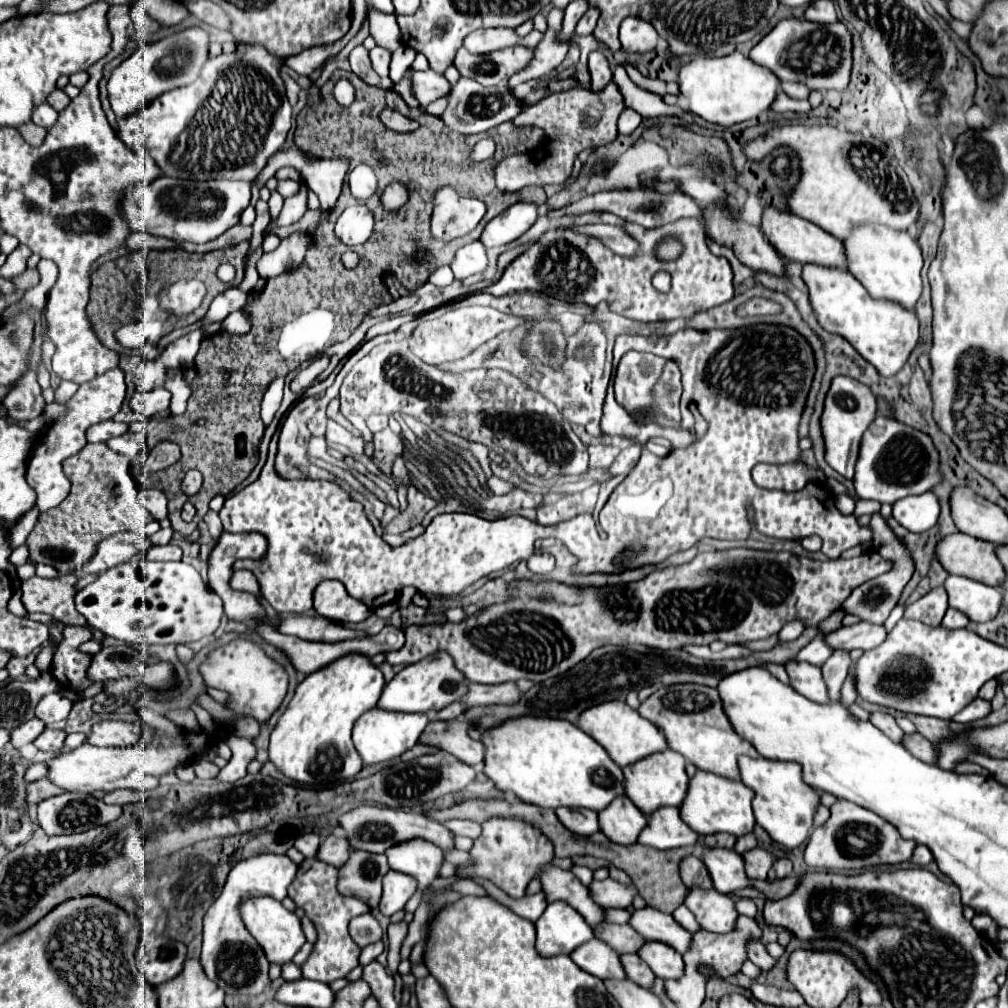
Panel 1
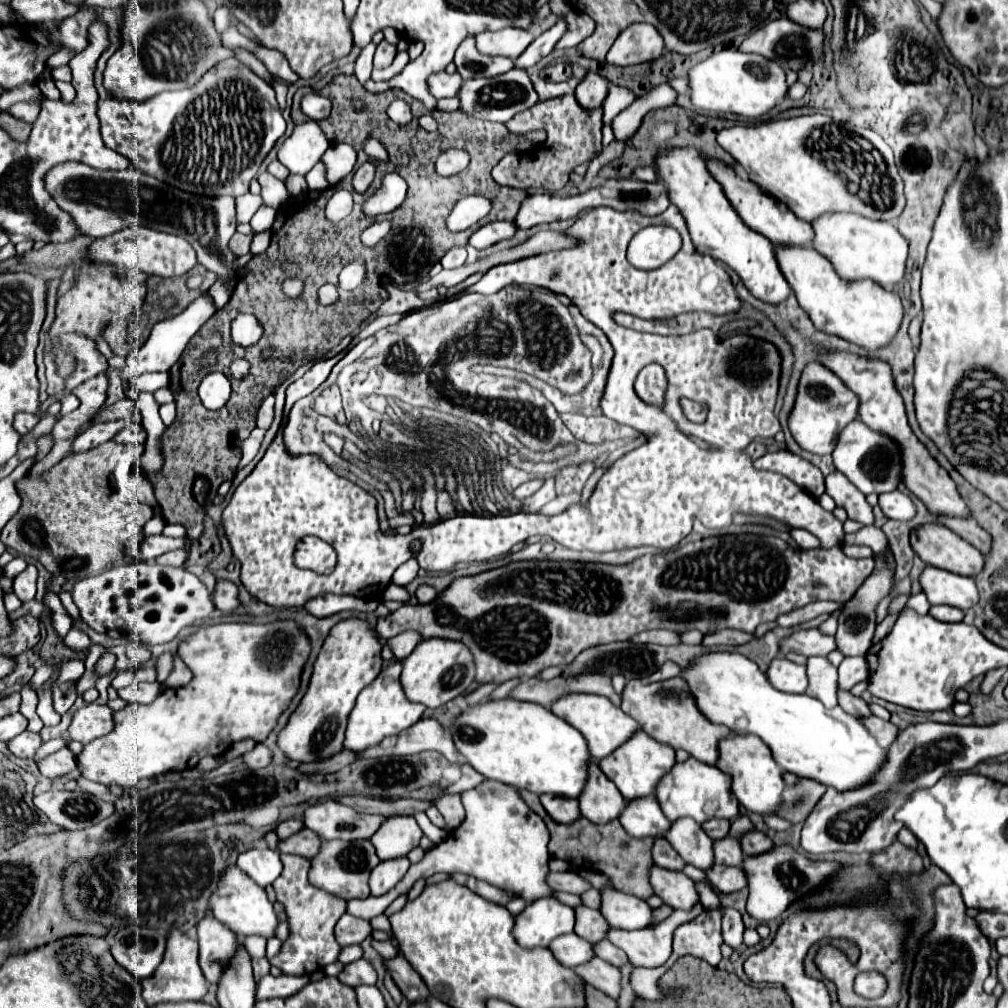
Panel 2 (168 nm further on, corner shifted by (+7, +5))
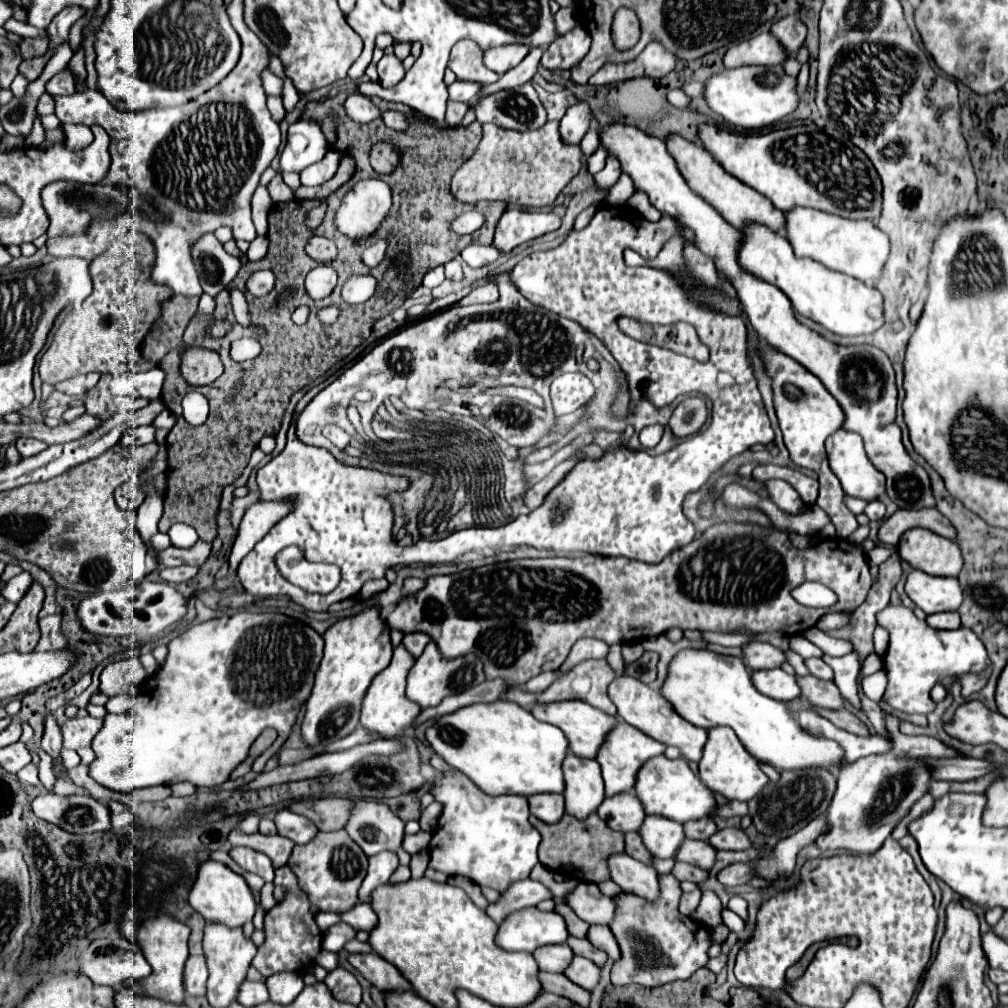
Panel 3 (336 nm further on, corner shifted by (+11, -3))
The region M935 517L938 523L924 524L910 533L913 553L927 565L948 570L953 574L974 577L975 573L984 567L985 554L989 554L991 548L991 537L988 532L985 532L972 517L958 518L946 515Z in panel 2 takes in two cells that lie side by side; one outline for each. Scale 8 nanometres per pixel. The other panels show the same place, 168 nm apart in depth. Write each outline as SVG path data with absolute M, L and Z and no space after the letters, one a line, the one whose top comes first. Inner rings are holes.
M936 515L935 517L938 523L964 538L966 542L970 542L982 555L989 554L991 537L972 517L958 518L946 515Z
M940 523L916 528L910 533L910 544L925 564L953 574L974 577L984 567L985 555Z

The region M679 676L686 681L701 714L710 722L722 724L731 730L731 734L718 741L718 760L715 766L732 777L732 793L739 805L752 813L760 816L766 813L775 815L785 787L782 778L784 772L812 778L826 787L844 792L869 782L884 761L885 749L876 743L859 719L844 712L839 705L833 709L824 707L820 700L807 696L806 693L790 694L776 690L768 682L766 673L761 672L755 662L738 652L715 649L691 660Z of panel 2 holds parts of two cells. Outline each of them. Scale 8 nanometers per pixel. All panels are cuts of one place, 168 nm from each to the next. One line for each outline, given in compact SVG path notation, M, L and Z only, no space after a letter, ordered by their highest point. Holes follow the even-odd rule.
M715 649L691 660L679 676L686 681L698 710L705 718L715 724L727 726L731 733L755 734L760 737L762 743L770 748L772 758L783 772L812 778L826 787L844 792L869 782L884 761L885 749L876 743L859 719L844 712L839 705L833 709L824 707L820 700L807 696L806 693L790 694L776 690L768 682L766 673L761 672L755 662L738 652Z
M731 733L718 741L718 760L716 768L732 777L732 793L739 805L760 816L774 814L781 804L781 792L784 791L783 770L776 764L770 748L762 743L755 734Z

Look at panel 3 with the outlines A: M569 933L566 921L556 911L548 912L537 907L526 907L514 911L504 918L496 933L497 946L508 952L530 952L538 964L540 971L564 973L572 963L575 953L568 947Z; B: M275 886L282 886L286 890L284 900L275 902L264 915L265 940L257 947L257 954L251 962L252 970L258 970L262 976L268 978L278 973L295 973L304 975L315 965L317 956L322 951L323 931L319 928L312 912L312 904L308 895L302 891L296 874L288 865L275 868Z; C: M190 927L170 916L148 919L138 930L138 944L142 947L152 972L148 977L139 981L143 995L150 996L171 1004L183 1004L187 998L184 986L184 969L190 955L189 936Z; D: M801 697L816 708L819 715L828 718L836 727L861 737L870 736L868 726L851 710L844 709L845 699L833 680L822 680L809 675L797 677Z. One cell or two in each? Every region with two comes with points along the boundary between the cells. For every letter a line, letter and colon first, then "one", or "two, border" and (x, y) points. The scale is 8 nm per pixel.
A: two, border (566, 943), (541, 945), (532, 952)
B: one
C: one
D: two, border (816, 708), (818, 706), (832, 710), (843, 709)

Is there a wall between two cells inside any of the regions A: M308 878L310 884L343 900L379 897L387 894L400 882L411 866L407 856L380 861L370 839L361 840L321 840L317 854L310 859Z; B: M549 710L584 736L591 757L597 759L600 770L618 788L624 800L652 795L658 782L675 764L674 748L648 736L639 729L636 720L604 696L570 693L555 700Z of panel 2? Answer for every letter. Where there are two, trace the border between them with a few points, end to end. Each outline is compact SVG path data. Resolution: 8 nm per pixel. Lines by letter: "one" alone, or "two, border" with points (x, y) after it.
A: two, border (381, 861), (369, 872), (367, 886), (371, 895)
B: two, border (638, 728), (610, 754), (598, 761)

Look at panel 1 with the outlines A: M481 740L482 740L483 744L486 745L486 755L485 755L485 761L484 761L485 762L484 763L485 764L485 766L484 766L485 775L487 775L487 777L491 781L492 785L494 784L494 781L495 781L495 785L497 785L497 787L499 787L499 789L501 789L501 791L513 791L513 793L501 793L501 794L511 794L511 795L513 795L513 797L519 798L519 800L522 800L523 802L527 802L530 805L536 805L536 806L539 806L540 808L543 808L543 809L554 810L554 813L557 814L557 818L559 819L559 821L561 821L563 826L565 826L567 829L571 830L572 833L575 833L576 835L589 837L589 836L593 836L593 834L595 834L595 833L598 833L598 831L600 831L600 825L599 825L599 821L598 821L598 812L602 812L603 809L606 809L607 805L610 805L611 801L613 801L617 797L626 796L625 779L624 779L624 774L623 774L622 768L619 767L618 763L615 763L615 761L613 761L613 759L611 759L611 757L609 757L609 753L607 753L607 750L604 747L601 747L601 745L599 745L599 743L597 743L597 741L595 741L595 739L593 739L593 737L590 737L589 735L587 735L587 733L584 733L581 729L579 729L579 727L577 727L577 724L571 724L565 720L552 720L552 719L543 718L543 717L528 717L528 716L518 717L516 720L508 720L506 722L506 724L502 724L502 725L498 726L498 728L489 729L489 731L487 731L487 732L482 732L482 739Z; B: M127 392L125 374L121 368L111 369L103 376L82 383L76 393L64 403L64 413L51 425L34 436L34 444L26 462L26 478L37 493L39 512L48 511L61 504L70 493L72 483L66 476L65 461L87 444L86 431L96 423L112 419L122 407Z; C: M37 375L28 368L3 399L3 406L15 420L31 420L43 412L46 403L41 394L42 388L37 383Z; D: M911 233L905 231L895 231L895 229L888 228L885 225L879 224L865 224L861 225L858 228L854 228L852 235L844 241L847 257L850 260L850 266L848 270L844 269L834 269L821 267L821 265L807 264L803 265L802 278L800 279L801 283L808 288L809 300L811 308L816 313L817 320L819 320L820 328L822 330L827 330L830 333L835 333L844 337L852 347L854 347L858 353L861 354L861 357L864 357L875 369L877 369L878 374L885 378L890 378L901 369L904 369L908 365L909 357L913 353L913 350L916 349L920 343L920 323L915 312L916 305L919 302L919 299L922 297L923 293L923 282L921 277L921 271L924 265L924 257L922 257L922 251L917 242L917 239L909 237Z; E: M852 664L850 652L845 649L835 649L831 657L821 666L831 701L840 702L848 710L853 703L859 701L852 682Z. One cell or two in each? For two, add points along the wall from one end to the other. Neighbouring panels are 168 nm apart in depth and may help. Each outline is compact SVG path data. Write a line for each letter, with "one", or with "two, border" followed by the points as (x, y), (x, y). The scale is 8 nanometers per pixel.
A: two, border (554, 810), (560, 807), (583, 807), (597, 812)
B: one
C: one
D: two, border (848, 269), (873, 298), (891, 300), (914, 312)
E: two, border (850, 672), (839, 689), (840, 701)

